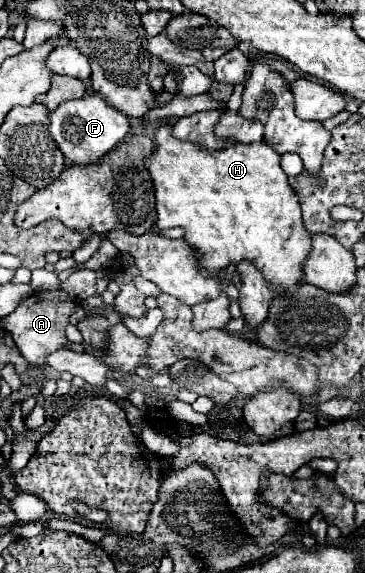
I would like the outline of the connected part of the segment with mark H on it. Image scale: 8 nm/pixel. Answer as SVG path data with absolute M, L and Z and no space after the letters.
M160 126L156 130L156 148L152 152L152 156L146 160L146 168L150 170L152 174L152 180L154 180L154 188L156 188L156 212L158 212L158 222L156 226L160 230L164 228L184 228L184 240L186 244L196 252L196 262L198 262L198 270L202 274L206 274L208 278L212 276L218 276L224 268L228 268L230 264L240 264L242 260L250 260L252 264L256 264L256 268L262 272L264 280L270 284L270 288L276 292L276 294L290 294L294 290L298 290L302 278L304 278L304 272L302 272L302 266L304 266L304 260L308 258L306 254L310 254L310 232L304 228L304 222L302 222L302 212L300 212L300 200L296 196L296 192L290 188L288 184L288 176L282 172L280 168L280 154L272 150L272 146L266 146L264 142L258 142L258 144L234 144L226 150L218 150L218 152L208 152L208 150L202 150L194 144L188 144L188 142L182 142L182 140L176 140L172 136L172 126Z

